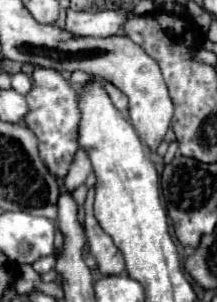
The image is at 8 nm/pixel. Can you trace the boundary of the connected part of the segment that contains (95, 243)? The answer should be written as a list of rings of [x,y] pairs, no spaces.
[[[93,187],[89,189],[85,199],[85,231],[89,239],[89,251],[95,257],[101,275],[121,275],[125,271],[123,255],[93,215]]]

